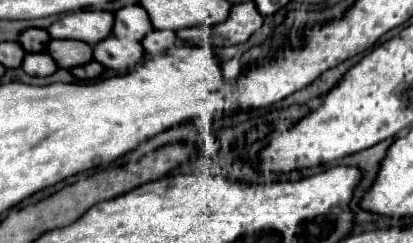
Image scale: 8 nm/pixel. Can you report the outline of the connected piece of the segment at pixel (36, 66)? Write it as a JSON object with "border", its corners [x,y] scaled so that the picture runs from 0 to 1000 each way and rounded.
{"border":[[[68,218],[68,226],[58,235],[53,284],[58,284],[68,309],[111,317],[111,309],[126,309],[140,276],[136,276],[136,259],[126,259],[126,235],[121,235],[116,218]]]}

